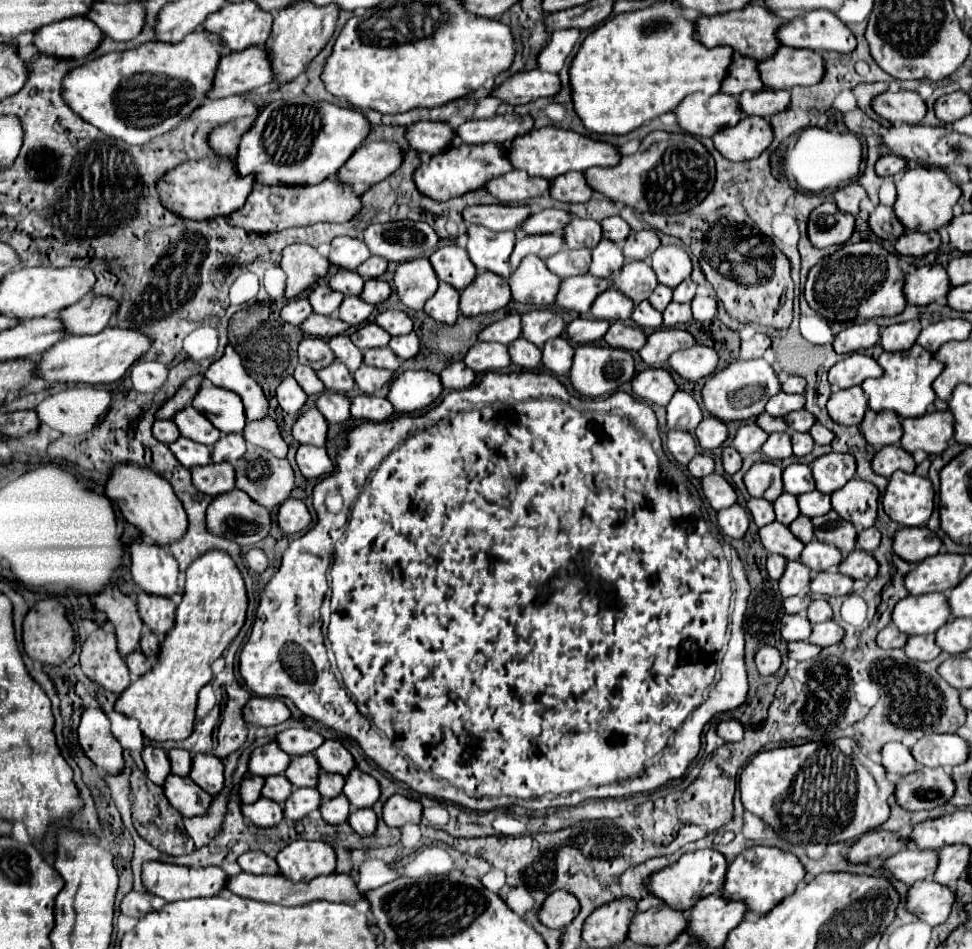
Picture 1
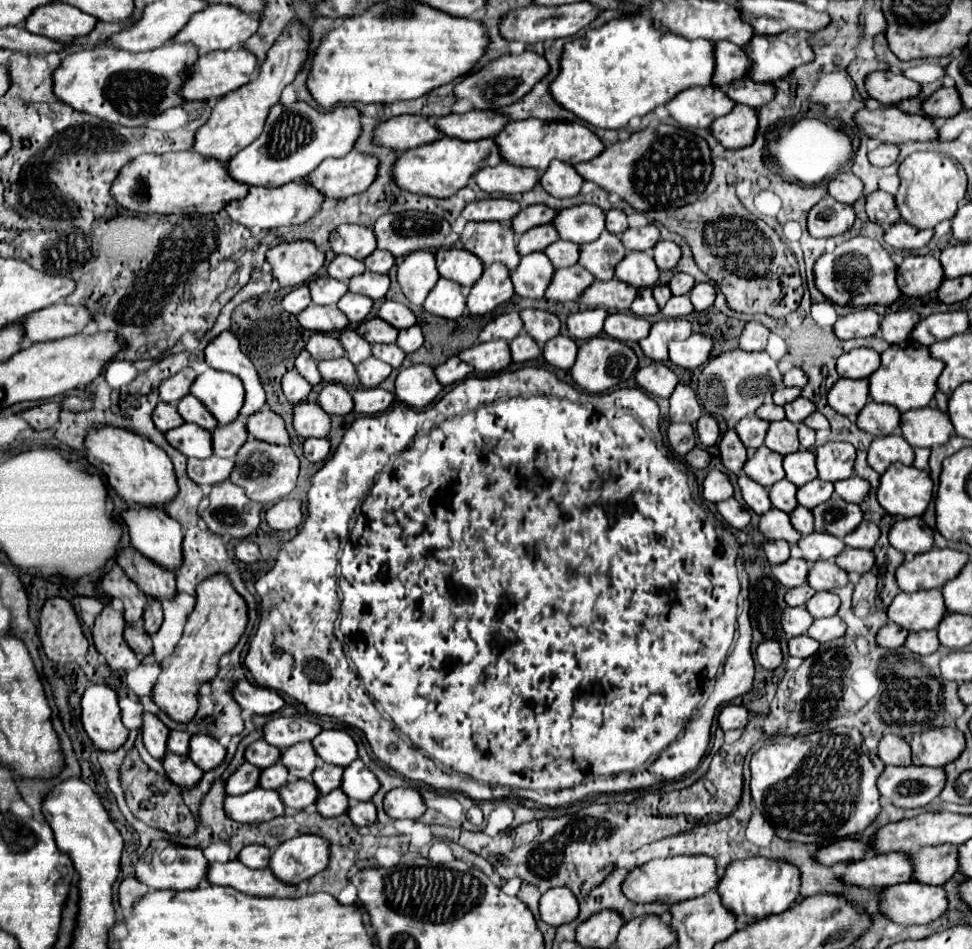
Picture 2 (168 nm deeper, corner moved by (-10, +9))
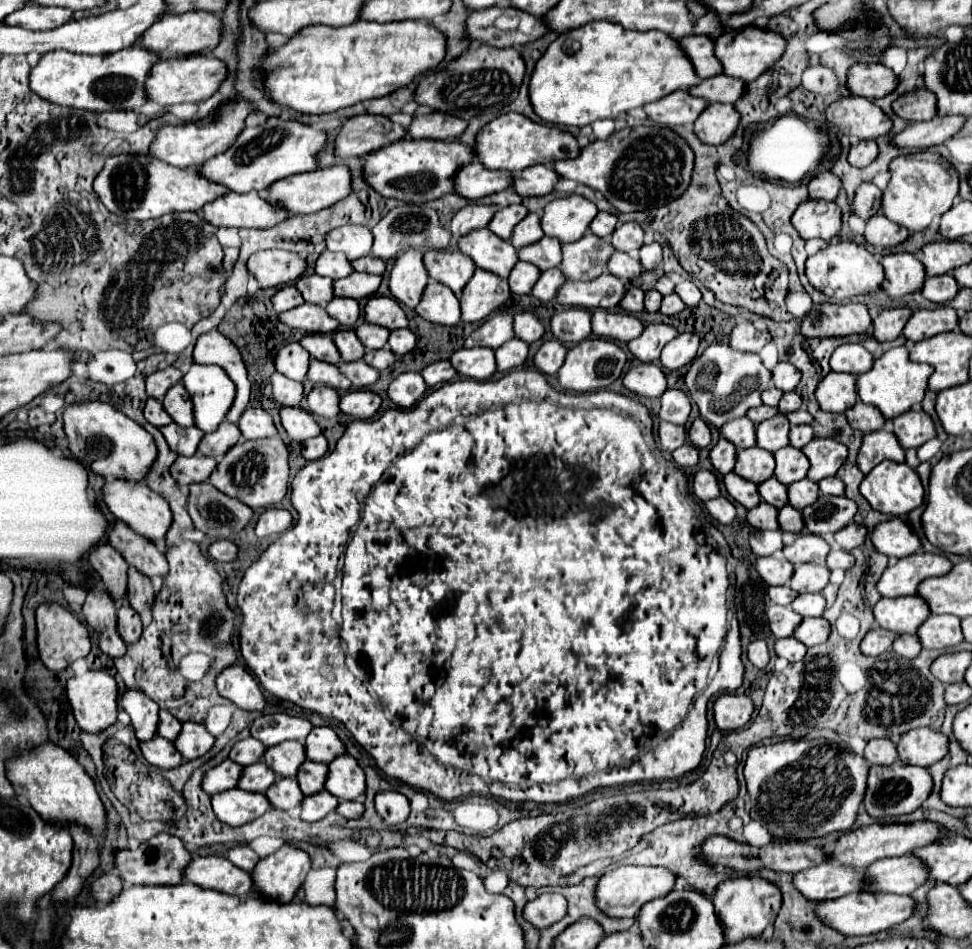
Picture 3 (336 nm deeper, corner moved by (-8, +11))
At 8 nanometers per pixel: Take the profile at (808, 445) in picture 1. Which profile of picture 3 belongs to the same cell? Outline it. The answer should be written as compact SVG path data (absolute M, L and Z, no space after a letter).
M796 425L790 427L790 445L796 449L802 449L806 443L810 443L814 439L812 433L812 425Z

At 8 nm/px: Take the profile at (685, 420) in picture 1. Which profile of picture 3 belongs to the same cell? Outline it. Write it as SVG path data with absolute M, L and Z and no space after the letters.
M668 389L660 397L662 407L660 407L660 419L670 421L674 425L684 425L690 415L690 401L684 391L680 389Z

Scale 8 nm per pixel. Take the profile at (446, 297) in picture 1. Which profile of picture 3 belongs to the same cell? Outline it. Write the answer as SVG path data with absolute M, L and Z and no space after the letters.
M430 281L414 309L422 319L438 325L456 325L460 321L458 297L442 283Z

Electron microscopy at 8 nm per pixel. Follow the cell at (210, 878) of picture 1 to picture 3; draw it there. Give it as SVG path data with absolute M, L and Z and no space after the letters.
M160 833L142 843L136 851L122 849L114 859L114 867L126 885L178 885L182 881L182 871L190 859L192 855L184 849L178 837Z

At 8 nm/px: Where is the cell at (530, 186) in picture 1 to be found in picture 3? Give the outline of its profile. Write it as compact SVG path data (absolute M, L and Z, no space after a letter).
M478 159L462 167L454 175L454 191L464 199L480 199L496 191L508 189L512 175L506 171L490 171Z

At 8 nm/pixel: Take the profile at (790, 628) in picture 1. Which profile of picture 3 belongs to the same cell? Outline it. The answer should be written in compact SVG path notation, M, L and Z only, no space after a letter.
M772 605L772 607L768 607L766 615L768 615L768 627L776 639L790 637L794 633L794 629L798 627L798 623L802 621L802 617L798 613L794 613L792 607Z

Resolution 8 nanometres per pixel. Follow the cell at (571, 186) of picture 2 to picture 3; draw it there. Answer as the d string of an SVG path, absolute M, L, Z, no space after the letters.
M534 165L530 169L516 173L510 189L520 197L538 197L538 195L550 193L556 181L558 181L558 175L552 167Z

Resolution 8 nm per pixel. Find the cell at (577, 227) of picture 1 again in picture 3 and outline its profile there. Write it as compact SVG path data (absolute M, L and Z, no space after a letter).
M572 193L568 197L554 199L544 207L540 227L544 235L556 237L560 243L572 243L586 233L596 213L598 209L592 201Z

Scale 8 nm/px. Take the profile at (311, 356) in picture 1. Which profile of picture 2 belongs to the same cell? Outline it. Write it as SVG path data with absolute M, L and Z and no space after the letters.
M314 333L308 343L306 343L306 351L316 359L316 361L324 361L324 359L338 359L344 357L344 347L338 341L338 337L334 335L324 335L324 333Z

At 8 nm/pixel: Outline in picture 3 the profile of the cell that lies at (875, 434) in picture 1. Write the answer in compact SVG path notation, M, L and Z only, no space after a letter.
M858 401L854 407L846 409L846 417L848 417L848 423L862 433L878 431L884 425L882 413L878 413L878 409L874 409L874 405L866 405L862 401Z

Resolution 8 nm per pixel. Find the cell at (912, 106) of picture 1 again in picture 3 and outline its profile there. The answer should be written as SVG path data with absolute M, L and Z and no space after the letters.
M854 63L846 75L846 89L852 95L878 99L892 93L898 85L898 77L892 69L880 63Z

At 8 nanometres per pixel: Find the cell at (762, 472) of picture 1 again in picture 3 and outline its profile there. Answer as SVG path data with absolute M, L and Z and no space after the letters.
M760 447L742 449L736 455L734 473L760 485L762 481L766 481L774 475L774 455L760 449Z

